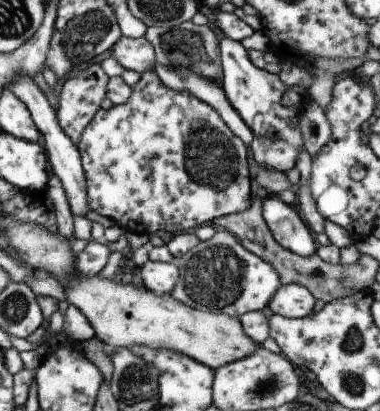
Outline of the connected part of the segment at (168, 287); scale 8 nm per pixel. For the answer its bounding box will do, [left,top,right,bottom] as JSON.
[140,259,178,295]

